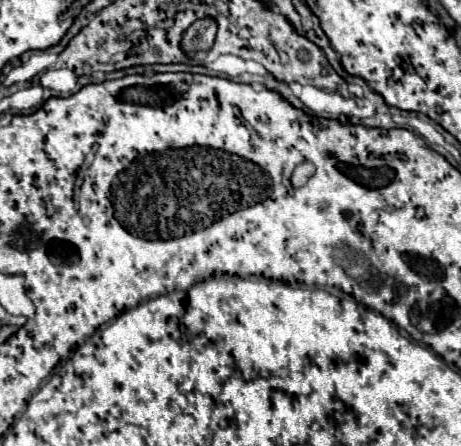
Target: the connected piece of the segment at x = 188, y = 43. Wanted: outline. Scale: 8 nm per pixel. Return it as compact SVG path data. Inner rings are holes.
M206 17L201 20L196 20L184 33L181 48L188 56L194 54L194 50L208 51L214 44L216 38L216 30L218 24L214 18Z

